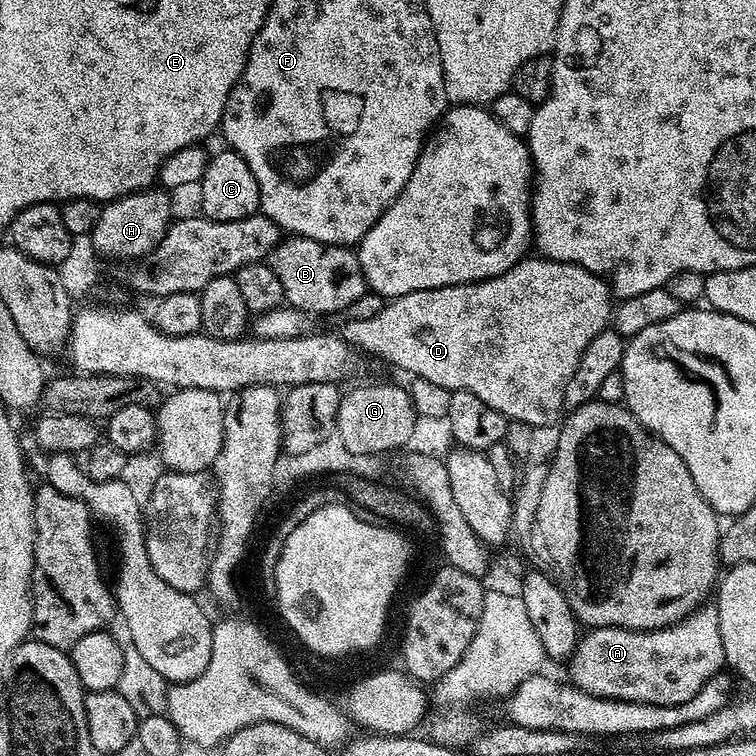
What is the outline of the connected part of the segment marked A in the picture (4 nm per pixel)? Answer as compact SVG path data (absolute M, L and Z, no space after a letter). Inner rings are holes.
M705 602L676 624L656 628L652 632L639 632L633 628L593 628L577 639L566 667L571 683L586 694L626 702L653 703L654 706L678 706L687 702L706 686L706 682L725 667L722 650L722 630L718 626L718 610L715 603Z

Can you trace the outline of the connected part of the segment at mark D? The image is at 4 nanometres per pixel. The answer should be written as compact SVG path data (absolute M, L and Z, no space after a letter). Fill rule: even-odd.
M532 259L519 260L513 268L489 280L391 297L374 318L348 318L338 328L338 335L361 353L369 352L409 372L409 377L434 382L451 393L469 392L482 398L486 406L494 406L509 422L526 422L543 430L547 424L555 425L565 411L566 382L578 370L582 350L590 346L602 329L609 327L614 316L614 293L603 276L596 276L582 266Z

